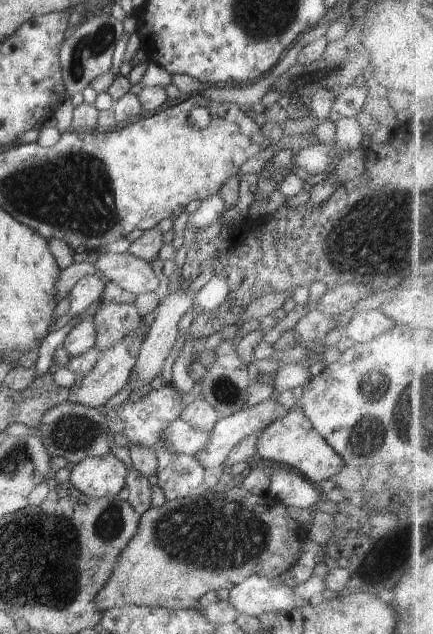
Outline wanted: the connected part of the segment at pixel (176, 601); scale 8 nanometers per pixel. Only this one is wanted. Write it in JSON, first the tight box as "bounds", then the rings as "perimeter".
{"bounds":[94,487,307,611],"perimeter":[[[233,487],[229,491],[225,492],[213,492],[210,489],[202,491],[193,496],[186,496],[175,500],[167,500],[160,507],[151,506],[148,511],[145,511],[140,518],[138,531],[136,535],[130,539],[130,543],[124,547],[122,553],[114,565],[113,575],[110,575],[110,579],[104,583],[104,587],[98,591],[96,597],[94,597],[94,603],[100,611],[109,610],[112,608],[119,608],[120,606],[128,605],[139,605],[139,606],[150,606],[155,608],[164,608],[169,610],[183,610],[193,608],[198,605],[200,597],[206,595],[208,591],[216,591],[217,589],[232,589],[235,585],[242,583],[246,578],[250,576],[266,576],[267,581],[283,575],[297,563],[300,557],[300,545],[307,539],[307,525],[300,524],[290,515],[286,510],[286,506],[282,505],[280,501],[268,494],[253,494],[242,487]]]}

